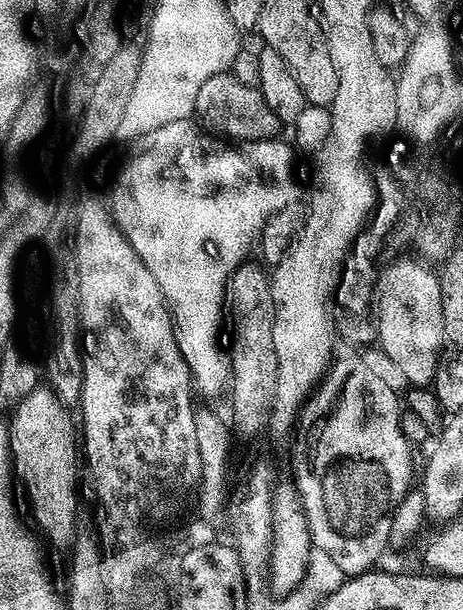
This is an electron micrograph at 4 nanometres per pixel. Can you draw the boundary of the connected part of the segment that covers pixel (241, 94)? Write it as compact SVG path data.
M231 72L214 74L200 85L197 93L195 114L205 127L237 142L258 142L277 138L283 130L281 119L268 109L261 88L246 86L238 81Z

